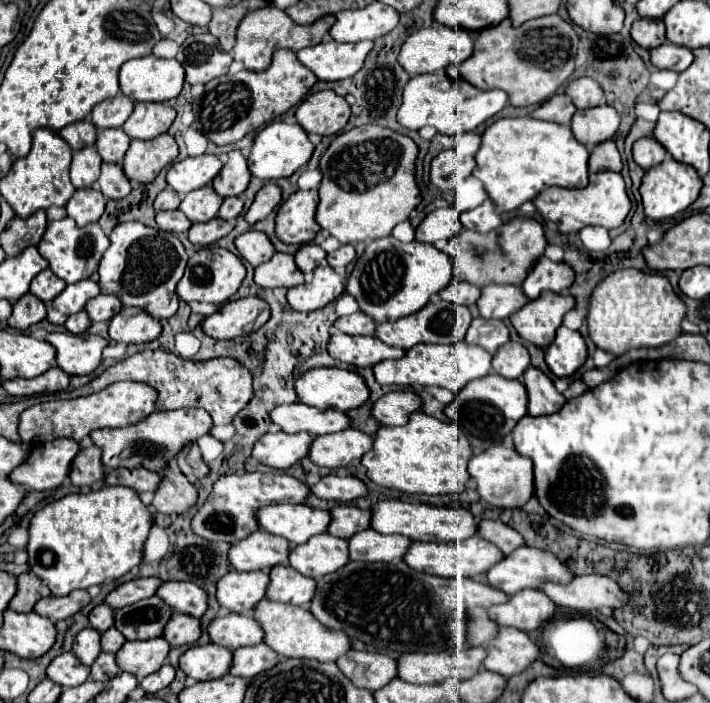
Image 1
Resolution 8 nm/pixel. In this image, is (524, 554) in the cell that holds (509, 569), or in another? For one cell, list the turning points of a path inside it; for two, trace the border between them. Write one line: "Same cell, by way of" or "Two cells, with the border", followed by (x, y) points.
Same cell, by way of (517, 561)

